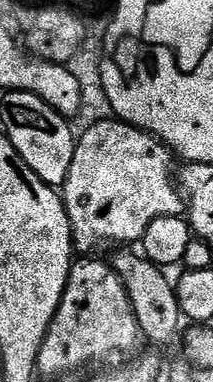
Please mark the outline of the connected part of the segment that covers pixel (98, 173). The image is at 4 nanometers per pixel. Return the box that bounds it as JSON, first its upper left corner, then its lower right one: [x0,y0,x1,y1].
[62,120,186,251]

